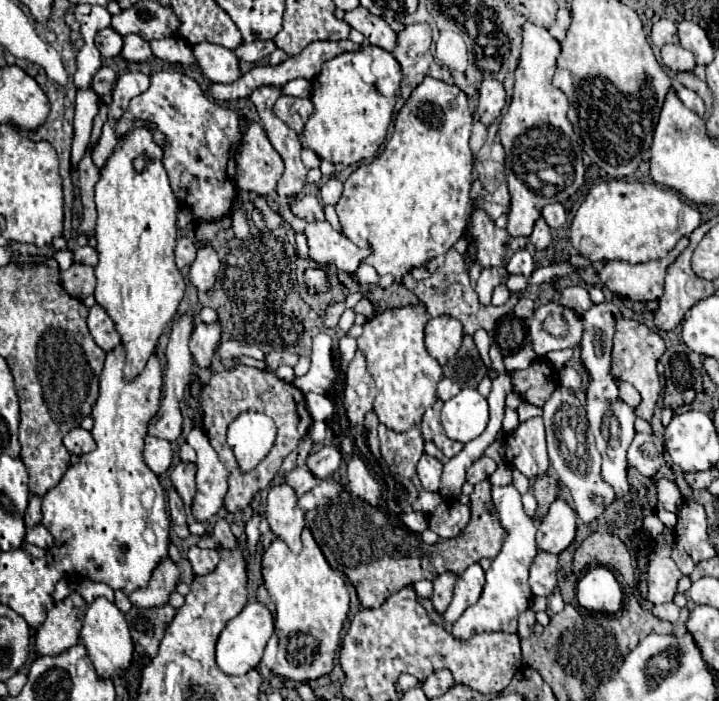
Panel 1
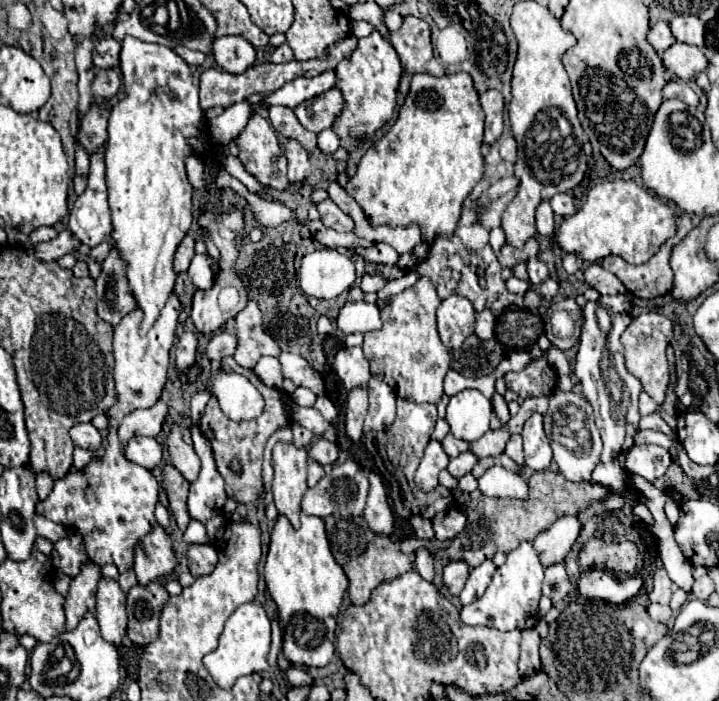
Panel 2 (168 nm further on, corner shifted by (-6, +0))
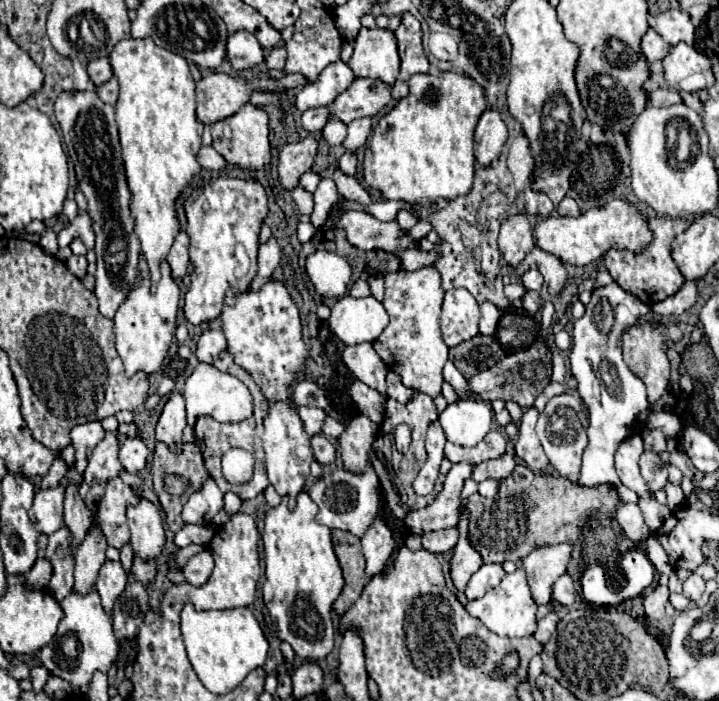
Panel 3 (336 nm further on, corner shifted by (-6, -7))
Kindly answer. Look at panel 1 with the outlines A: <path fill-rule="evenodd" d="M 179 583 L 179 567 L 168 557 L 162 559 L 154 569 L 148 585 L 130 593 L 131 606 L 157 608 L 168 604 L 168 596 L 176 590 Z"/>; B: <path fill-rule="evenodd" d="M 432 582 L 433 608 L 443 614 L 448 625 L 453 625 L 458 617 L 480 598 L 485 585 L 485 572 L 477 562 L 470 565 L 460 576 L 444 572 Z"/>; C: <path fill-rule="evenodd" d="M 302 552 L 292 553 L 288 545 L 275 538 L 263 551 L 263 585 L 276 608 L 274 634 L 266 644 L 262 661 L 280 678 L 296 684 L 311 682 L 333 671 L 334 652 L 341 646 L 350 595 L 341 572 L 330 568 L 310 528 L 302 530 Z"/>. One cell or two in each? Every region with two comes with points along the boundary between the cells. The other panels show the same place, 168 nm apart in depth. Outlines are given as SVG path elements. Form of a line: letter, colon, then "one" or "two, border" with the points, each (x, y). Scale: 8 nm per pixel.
A: one
B: two, border (457, 576), (451, 601), (447, 609), (442, 613)
C: one

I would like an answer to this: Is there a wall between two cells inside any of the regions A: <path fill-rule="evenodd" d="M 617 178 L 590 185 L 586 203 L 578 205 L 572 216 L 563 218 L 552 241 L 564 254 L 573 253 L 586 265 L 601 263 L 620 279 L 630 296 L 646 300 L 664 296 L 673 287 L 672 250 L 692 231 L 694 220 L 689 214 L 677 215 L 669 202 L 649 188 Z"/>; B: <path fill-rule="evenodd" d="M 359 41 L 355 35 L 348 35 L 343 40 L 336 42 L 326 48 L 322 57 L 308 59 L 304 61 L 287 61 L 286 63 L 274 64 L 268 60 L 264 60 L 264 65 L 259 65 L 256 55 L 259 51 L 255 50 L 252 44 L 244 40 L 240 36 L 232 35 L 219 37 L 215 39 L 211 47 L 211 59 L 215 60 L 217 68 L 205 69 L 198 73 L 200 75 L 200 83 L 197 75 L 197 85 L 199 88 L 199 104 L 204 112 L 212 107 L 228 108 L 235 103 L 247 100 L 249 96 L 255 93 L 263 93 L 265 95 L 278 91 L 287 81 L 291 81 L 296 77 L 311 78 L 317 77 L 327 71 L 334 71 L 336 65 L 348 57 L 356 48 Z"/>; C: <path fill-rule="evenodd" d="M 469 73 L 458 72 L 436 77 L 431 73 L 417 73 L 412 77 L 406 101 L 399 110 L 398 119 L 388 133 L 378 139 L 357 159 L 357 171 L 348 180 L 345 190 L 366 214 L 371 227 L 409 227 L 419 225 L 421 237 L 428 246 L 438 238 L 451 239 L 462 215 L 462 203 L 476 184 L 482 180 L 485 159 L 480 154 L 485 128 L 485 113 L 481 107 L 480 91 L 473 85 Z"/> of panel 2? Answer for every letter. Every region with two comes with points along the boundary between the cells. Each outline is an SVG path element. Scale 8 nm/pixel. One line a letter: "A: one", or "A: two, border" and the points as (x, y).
A: two, border (679, 215), (674, 235), (644, 262), (631, 264), (616, 254), (605, 256), (599, 262)
B: two, border (257, 62), (239, 74), (232, 74), (219, 67), (217, 68)
C: one

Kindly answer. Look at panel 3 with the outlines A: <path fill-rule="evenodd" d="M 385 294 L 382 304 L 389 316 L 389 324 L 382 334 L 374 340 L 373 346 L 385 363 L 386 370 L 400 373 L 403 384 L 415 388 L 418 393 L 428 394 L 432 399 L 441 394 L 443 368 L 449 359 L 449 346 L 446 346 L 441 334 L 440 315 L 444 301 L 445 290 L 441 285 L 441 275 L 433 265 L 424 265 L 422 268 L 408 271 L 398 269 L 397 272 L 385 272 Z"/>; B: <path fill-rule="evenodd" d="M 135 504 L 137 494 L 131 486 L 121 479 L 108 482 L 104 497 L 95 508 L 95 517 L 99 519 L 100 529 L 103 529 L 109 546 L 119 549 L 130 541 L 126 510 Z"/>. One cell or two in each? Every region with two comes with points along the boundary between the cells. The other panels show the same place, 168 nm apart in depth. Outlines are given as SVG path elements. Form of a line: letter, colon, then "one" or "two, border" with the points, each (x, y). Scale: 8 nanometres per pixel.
A: one
B: one

